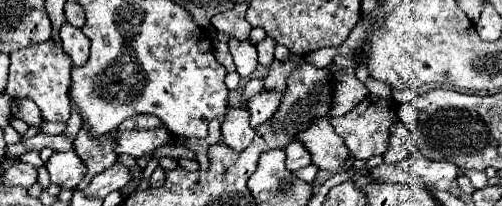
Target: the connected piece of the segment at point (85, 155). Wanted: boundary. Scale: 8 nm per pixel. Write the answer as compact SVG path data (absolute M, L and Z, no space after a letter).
M85 128L79 130L75 138L75 152L83 160L87 174L81 184L77 184L77 190L85 190L89 186L89 180L93 180L95 174L103 172L105 168L113 166L117 162L117 156L113 156L113 134L101 136L101 138L91 138Z

